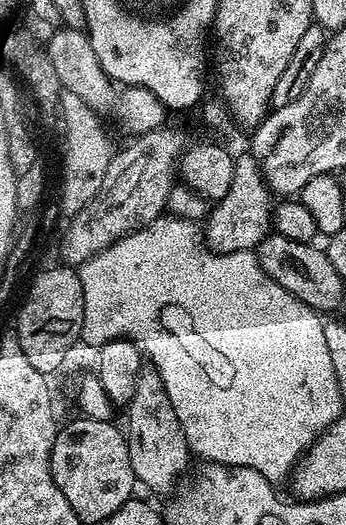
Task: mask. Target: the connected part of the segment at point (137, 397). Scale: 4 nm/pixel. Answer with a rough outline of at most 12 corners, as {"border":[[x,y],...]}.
{"border":[[155,368],[128,403],[129,465],[151,491],[176,490],[193,459]]}

